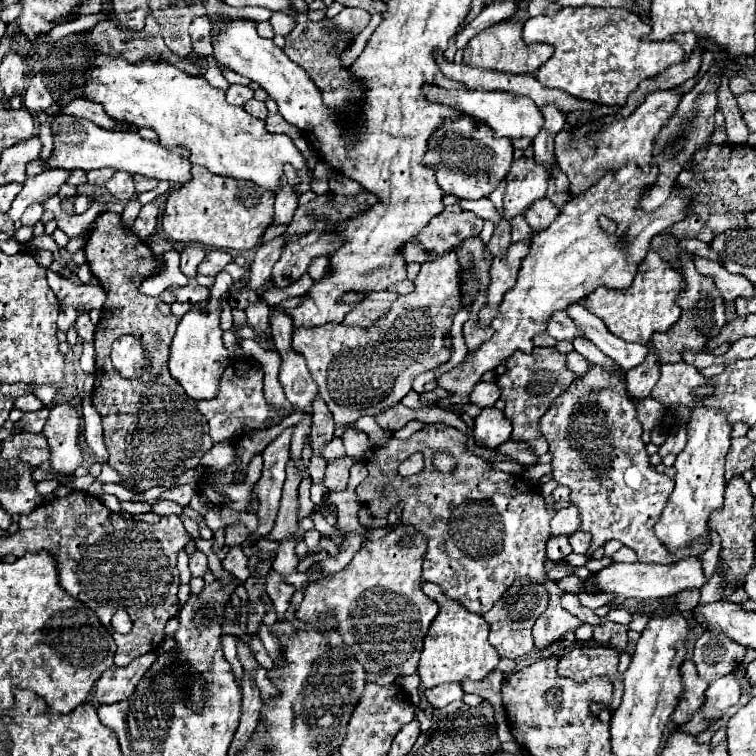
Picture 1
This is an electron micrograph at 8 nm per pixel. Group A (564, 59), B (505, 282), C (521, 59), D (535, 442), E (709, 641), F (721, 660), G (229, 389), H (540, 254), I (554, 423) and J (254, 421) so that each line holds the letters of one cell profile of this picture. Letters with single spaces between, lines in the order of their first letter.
A
B
C
D
E F
G J
H
I

